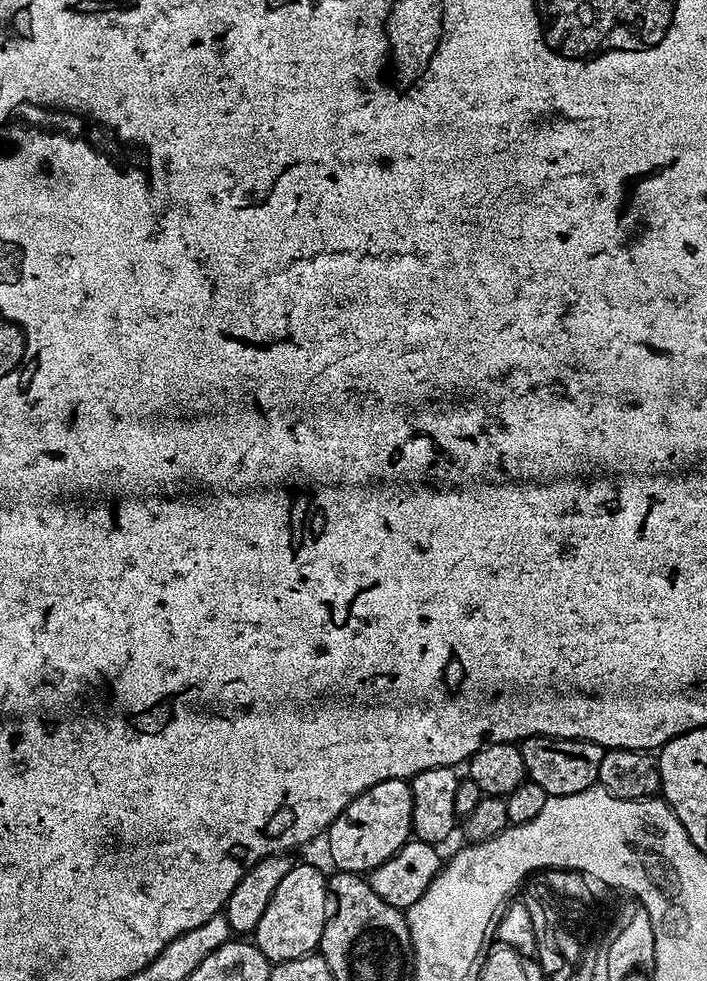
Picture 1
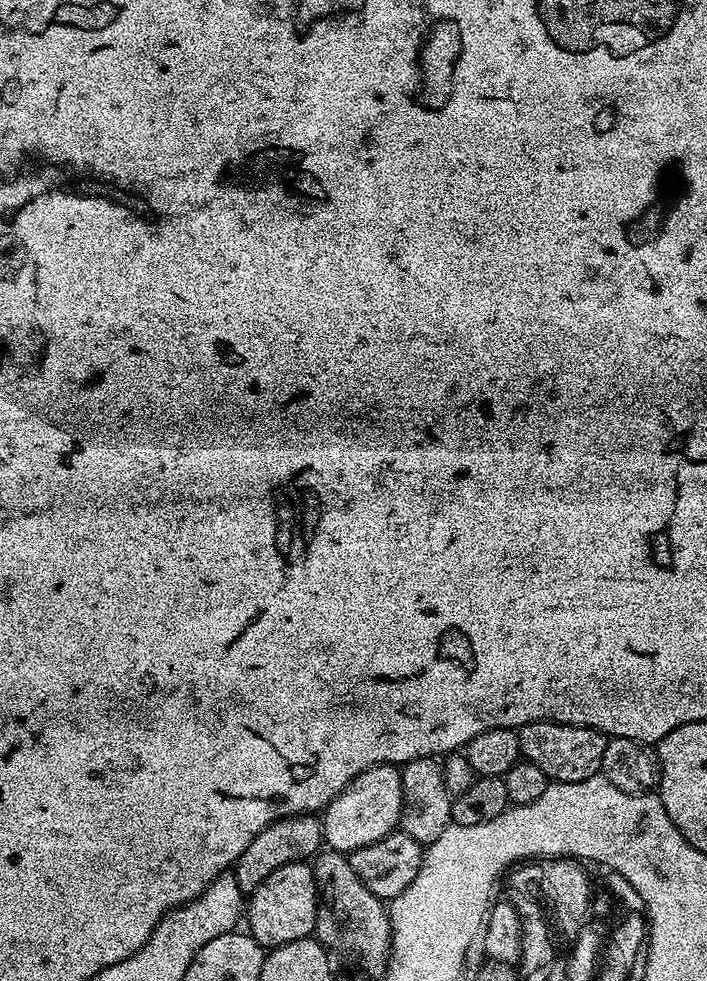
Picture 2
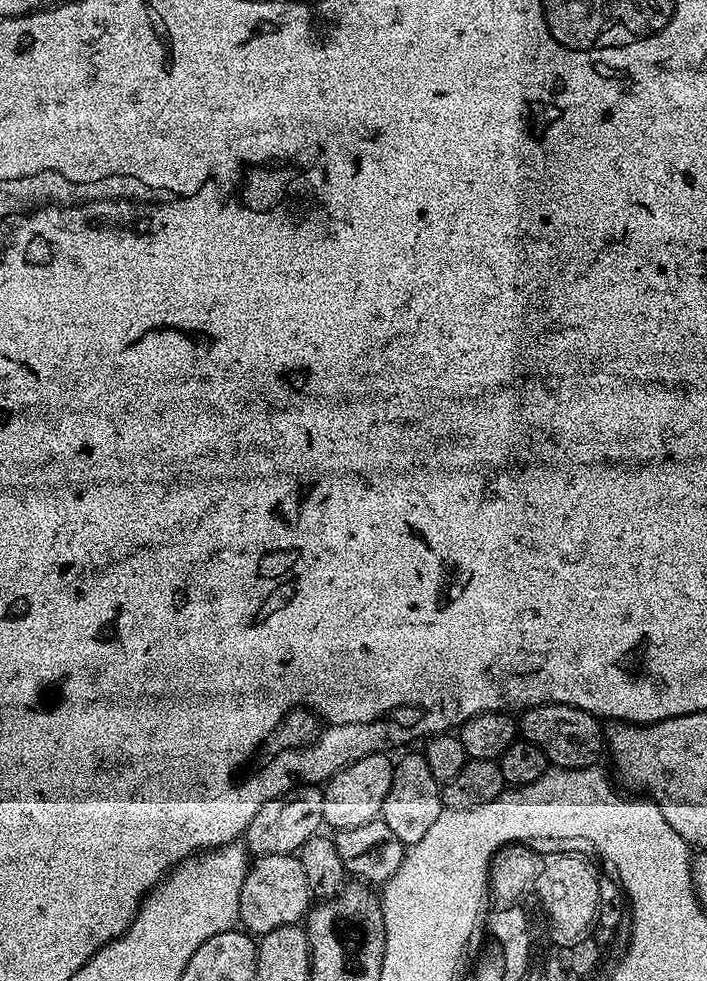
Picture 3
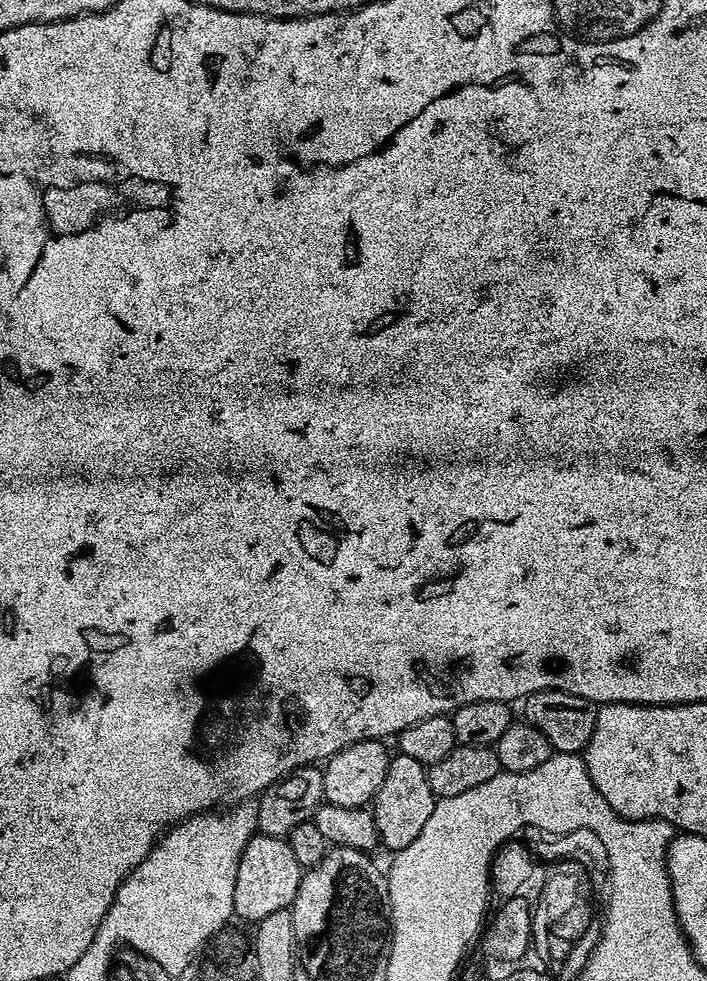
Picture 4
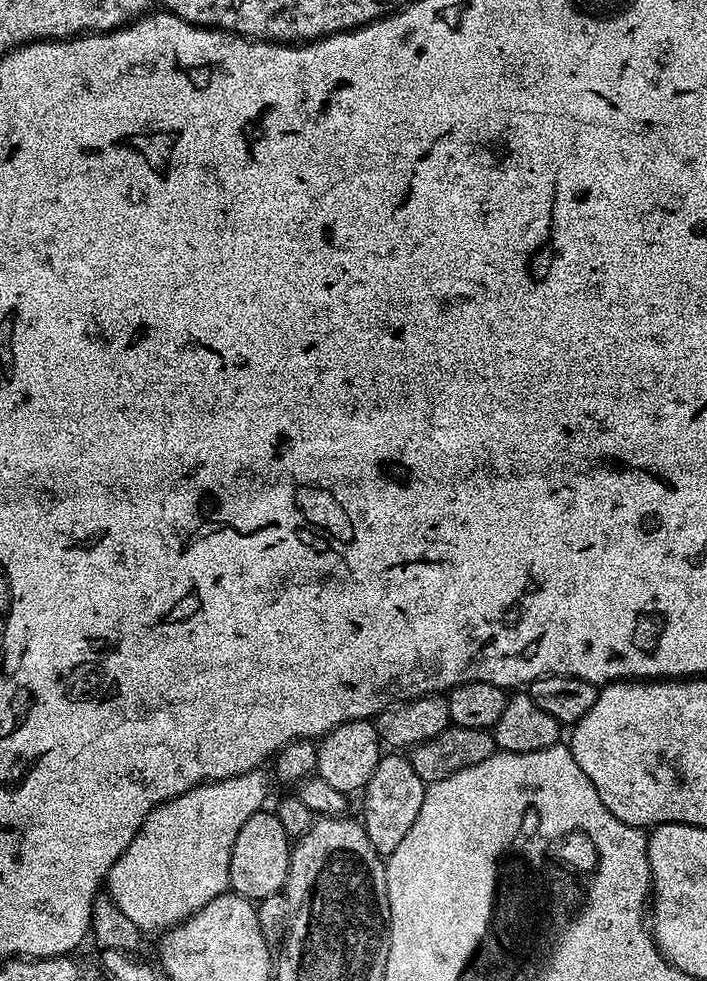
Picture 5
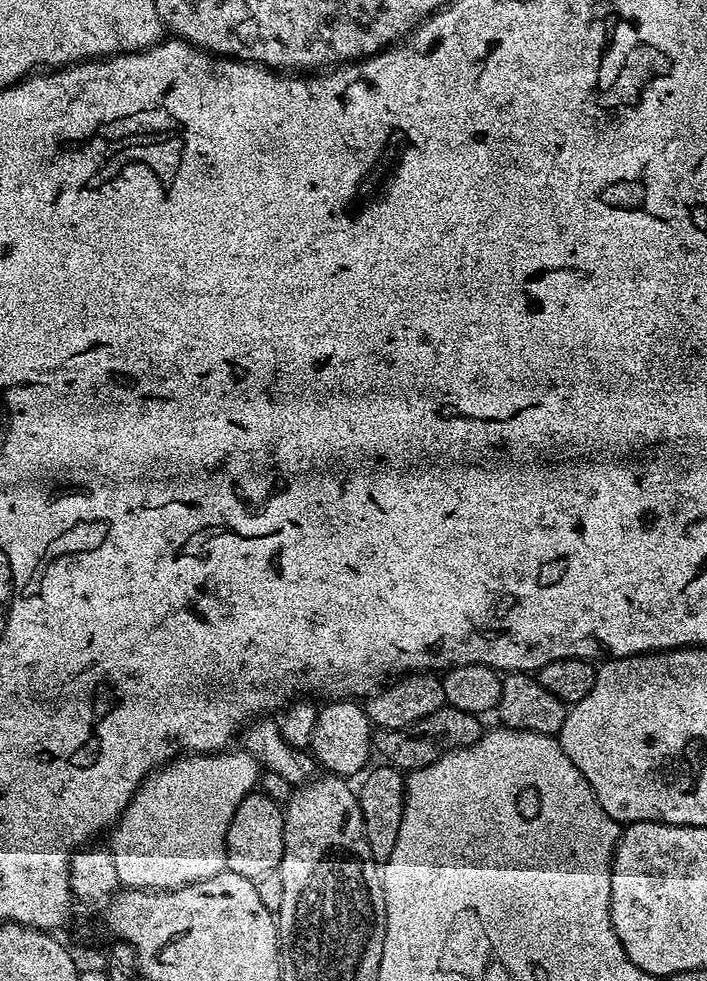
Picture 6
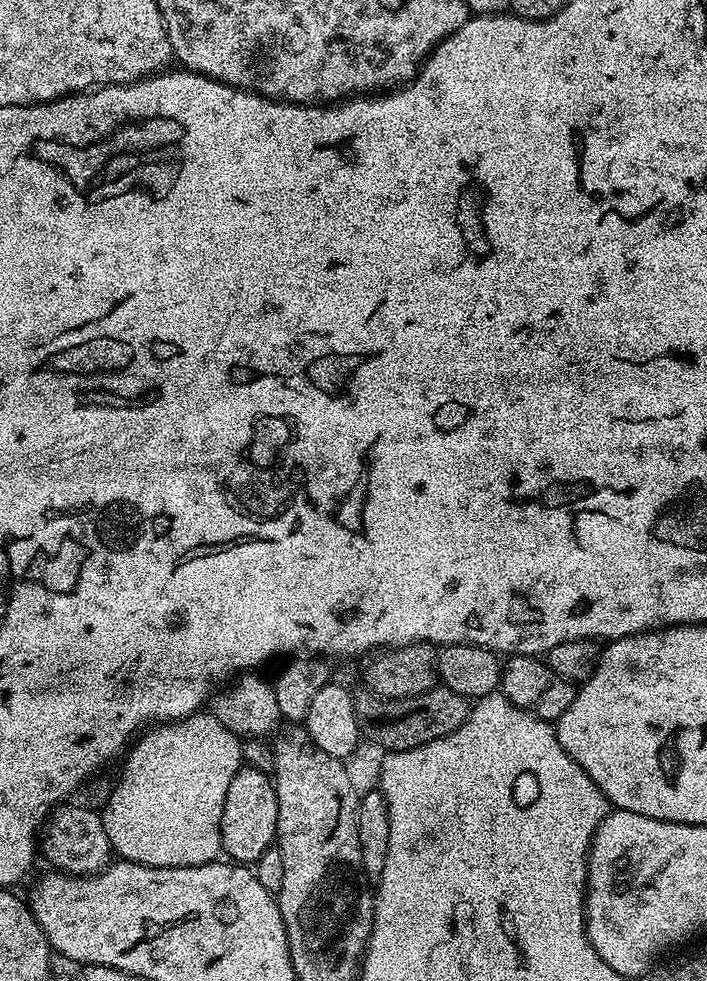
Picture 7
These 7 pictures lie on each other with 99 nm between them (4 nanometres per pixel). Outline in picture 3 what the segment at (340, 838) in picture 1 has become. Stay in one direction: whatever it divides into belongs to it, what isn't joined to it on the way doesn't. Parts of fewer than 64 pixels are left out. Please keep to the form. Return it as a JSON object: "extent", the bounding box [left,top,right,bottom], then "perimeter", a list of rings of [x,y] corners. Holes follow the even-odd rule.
{"extent":[322,752,393,830],"perimeter":[[[375,752],[366,758],[358,758],[347,764],[340,772],[335,772],[323,785],[322,814],[324,824],[332,830],[354,830],[366,826],[384,811],[386,794],[390,794],[393,761],[383,752]]]}

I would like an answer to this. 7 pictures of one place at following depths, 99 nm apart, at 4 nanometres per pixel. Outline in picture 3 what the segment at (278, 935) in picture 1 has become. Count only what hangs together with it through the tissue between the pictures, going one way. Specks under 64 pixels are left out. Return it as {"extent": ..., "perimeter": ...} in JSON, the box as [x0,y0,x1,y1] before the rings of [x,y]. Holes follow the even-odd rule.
{"extent":[239,855,313,937],"perimeter":[[[299,855],[258,856],[249,863],[246,882],[242,882],[239,923],[249,933],[262,937],[270,930],[278,930],[280,926],[300,924],[307,917],[313,900]]]}

